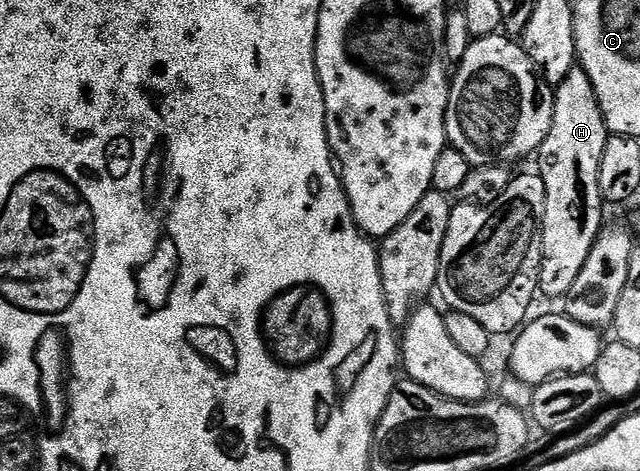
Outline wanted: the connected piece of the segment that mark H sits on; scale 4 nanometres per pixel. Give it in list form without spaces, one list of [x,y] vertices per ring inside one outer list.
[[[576,65],[554,88],[554,116],[552,129],[548,129],[548,137],[544,137],[542,146],[536,152],[538,159],[537,174],[541,175],[546,190],[546,208],[542,218],[542,264],[538,274],[538,289],[550,299],[569,296],[576,277],[584,269],[584,261],[588,261],[588,253],[592,253],[594,242],[598,240],[604,226],[602,207],[604,200],[600,193],[600,157],[604,153],[604,145],[608,138],[608,119],[604,114],[603,104],[598,102],[598,94],[594,91],[588,73],[581,65]]]

